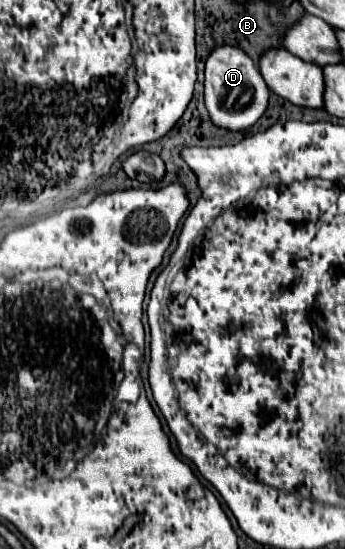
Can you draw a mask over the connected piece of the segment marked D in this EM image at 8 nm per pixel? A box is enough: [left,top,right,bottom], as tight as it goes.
[204,45,270,131]

